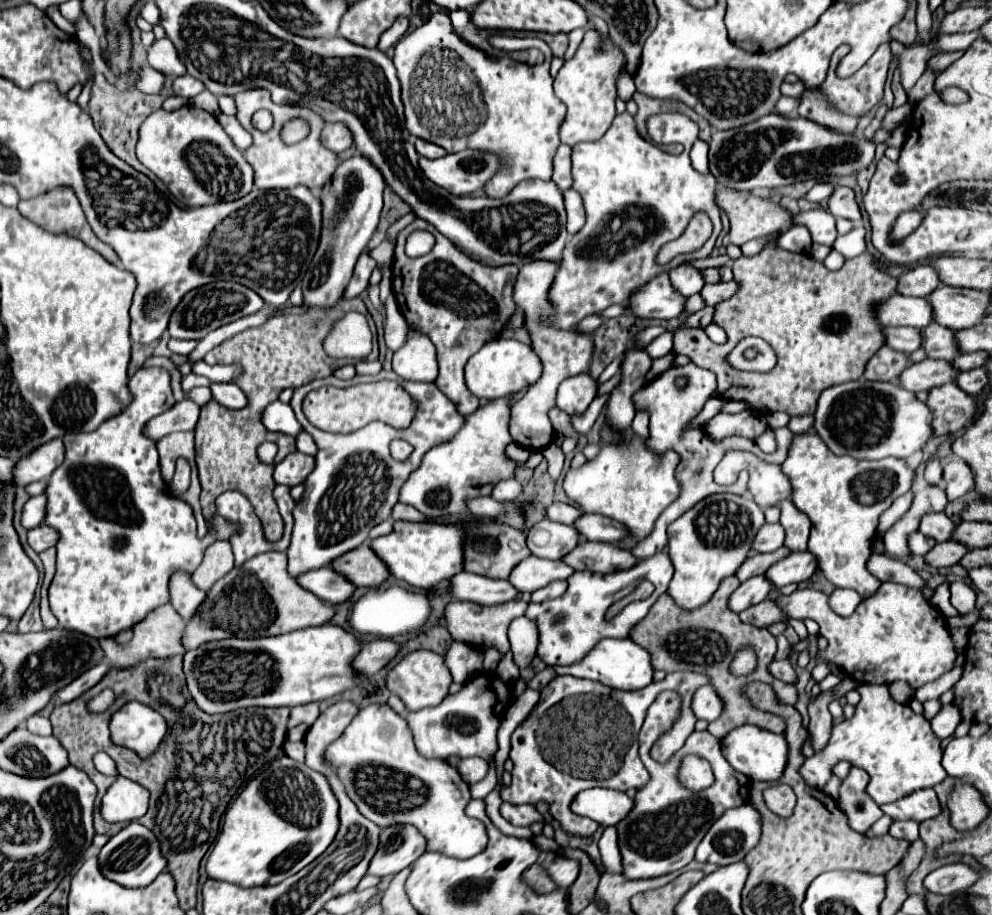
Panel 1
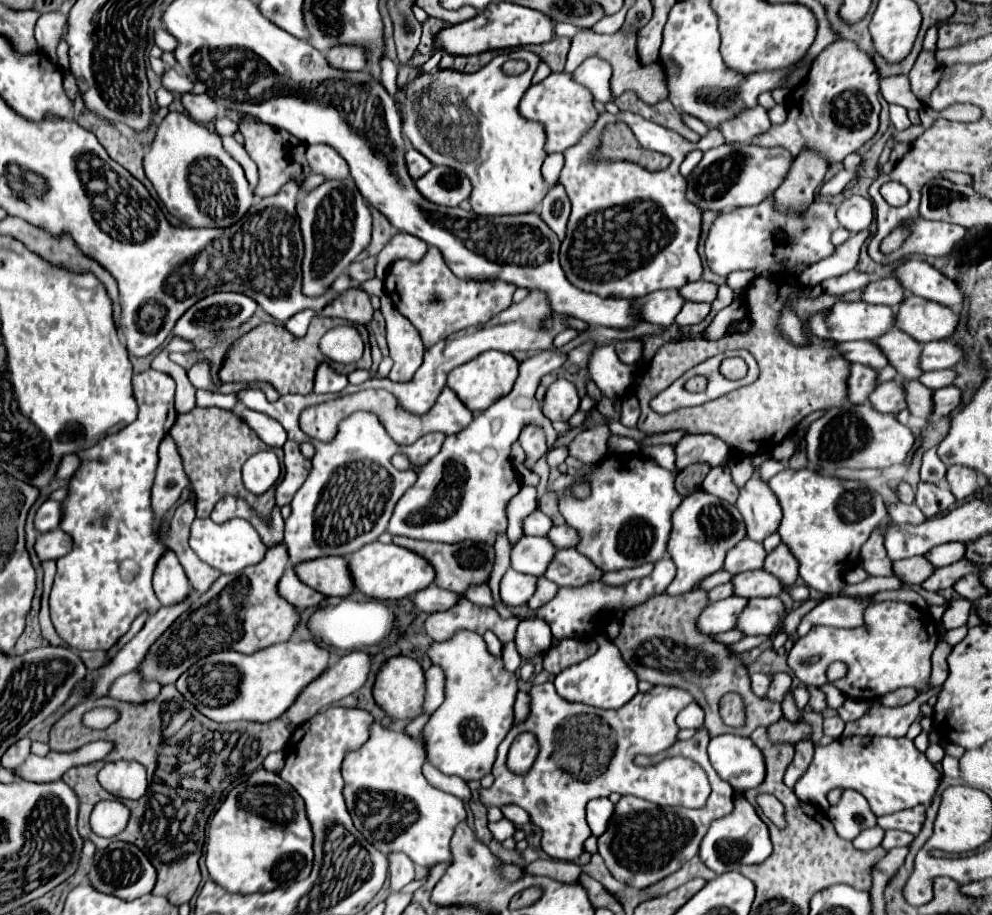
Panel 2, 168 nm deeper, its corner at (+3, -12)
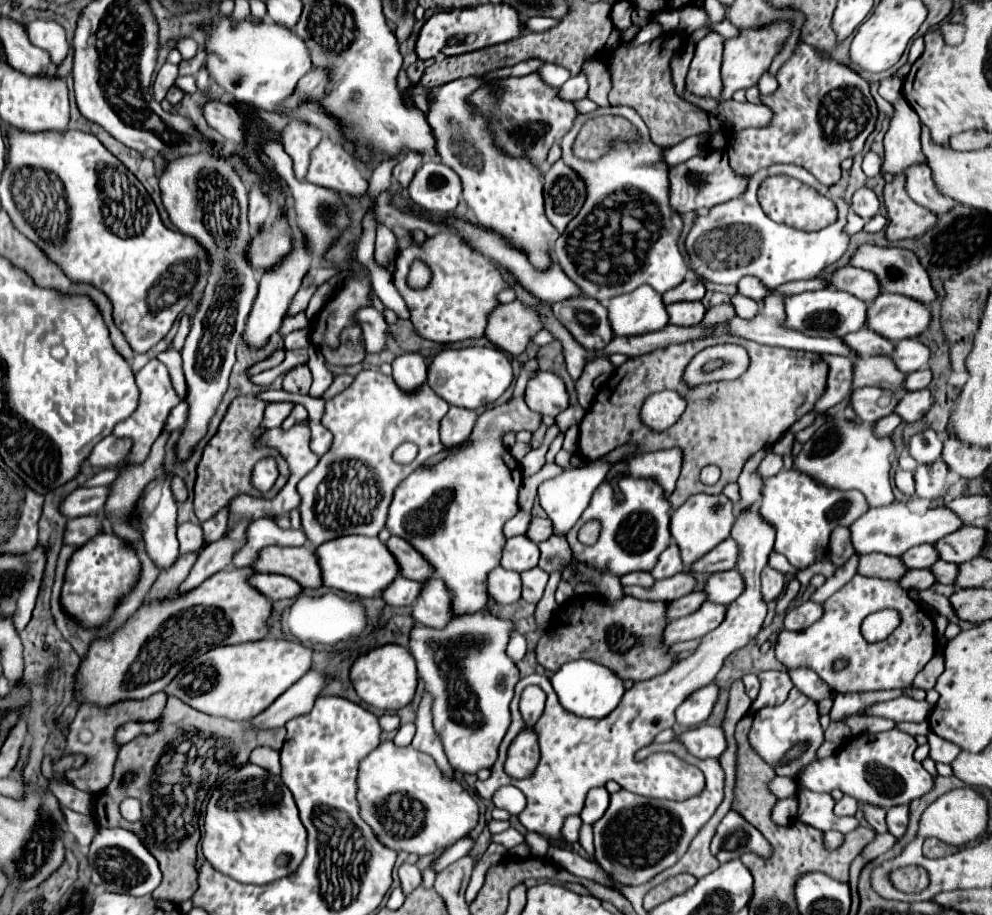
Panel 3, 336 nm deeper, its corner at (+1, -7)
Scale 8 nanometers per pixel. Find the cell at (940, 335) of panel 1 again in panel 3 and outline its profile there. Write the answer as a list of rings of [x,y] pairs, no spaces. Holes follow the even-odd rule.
[[[862,328],[854,334],[846,334],[844,336],[844,342],[856,350],[860,356],[874,356],[874,354],[886,354],[886,356],[892,356],[896,344],[886,340],[886,338],[880,338],[880,334],[874,334],[874,330],[870,328]]]

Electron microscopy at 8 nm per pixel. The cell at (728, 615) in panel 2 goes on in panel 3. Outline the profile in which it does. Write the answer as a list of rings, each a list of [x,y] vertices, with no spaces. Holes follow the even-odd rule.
[[[704,602],[694,614],[670,622],[664,632],[664,642],[676,644],[682,640],[702,638],[710,630],[714,630],[722,622],[722,618],[726,618],[726,606],[718,606],[716,602]]]

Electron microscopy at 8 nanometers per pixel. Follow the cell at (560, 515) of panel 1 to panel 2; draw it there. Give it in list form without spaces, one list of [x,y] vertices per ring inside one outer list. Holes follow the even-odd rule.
[[[532,511],[528,517],[522,519],[524,535],[546,535],[552,527],[552,521],[542,511]]]

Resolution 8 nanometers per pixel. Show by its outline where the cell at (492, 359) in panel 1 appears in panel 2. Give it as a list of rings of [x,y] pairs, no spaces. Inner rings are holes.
[[[484,351],[470,363],[464,363],[454,371],[450,371],[446,385],[472,413],[480,413],[486,411],[492,403],[496,403],[496,399],[500,399],[502,395],[508,395],[508,391],[516,381],[516,375],[518,375],[518,361],[512,355],[500,351]]]

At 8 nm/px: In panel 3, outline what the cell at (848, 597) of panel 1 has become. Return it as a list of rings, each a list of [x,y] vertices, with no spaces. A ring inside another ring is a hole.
[[[806,600],[802,602],[800,606],[796,608],[790,608],[786,612],[786,618],[784,618],[784,628],[786,630],[804,630],[806,626],[814,624],[818,618],[822,618],[824,610],[822,610],[822,604],[814,602],[814,600]]]

